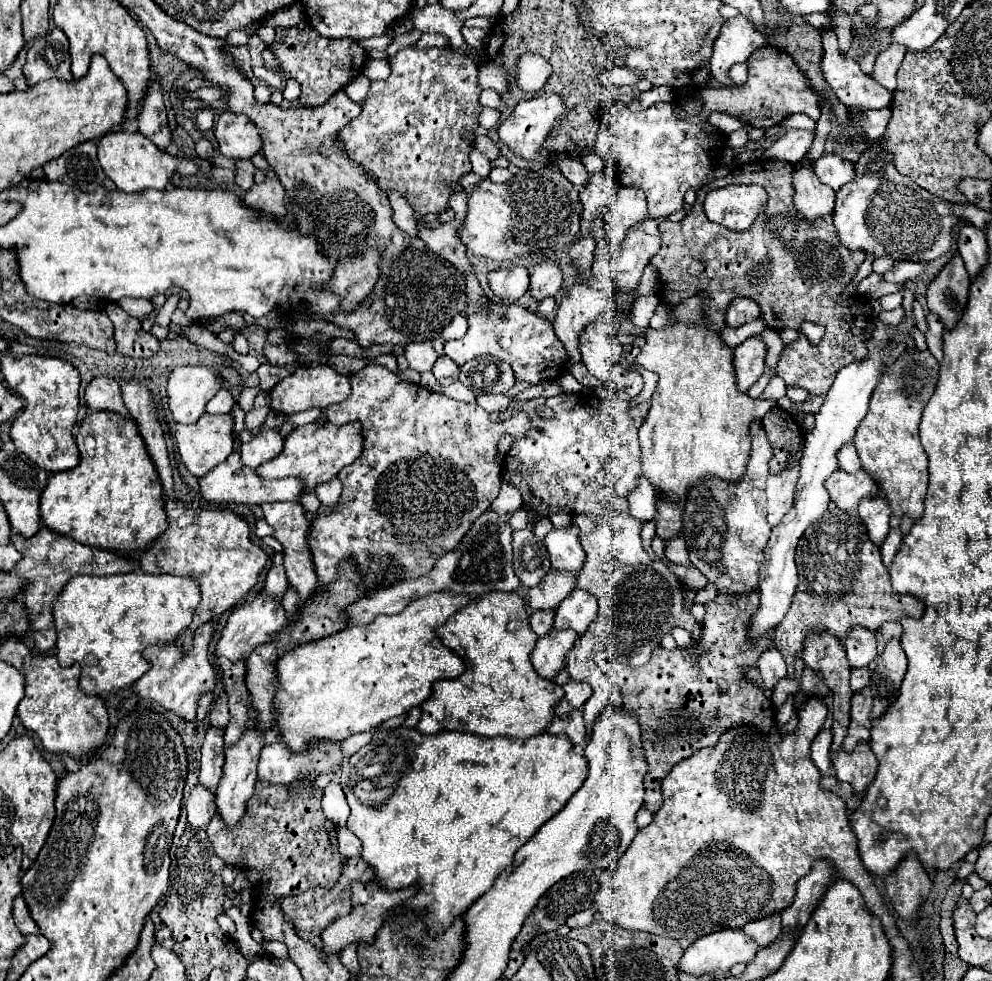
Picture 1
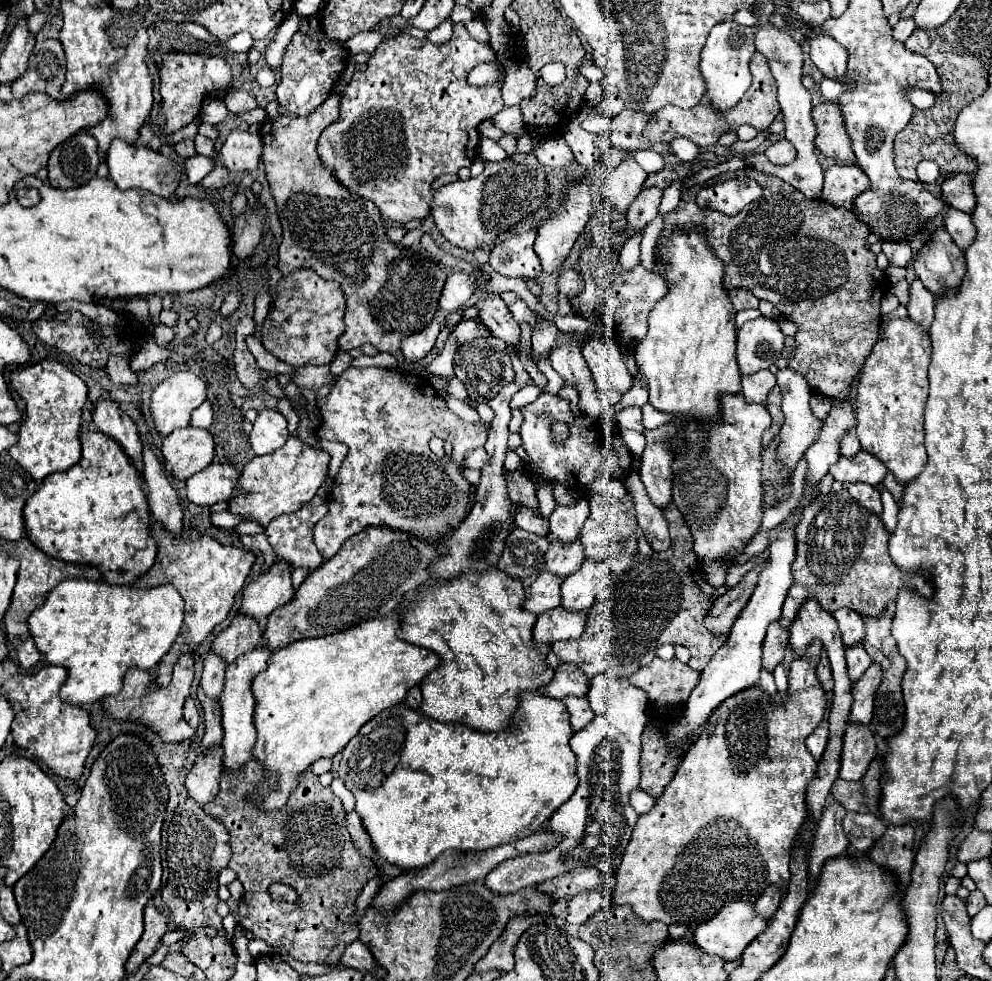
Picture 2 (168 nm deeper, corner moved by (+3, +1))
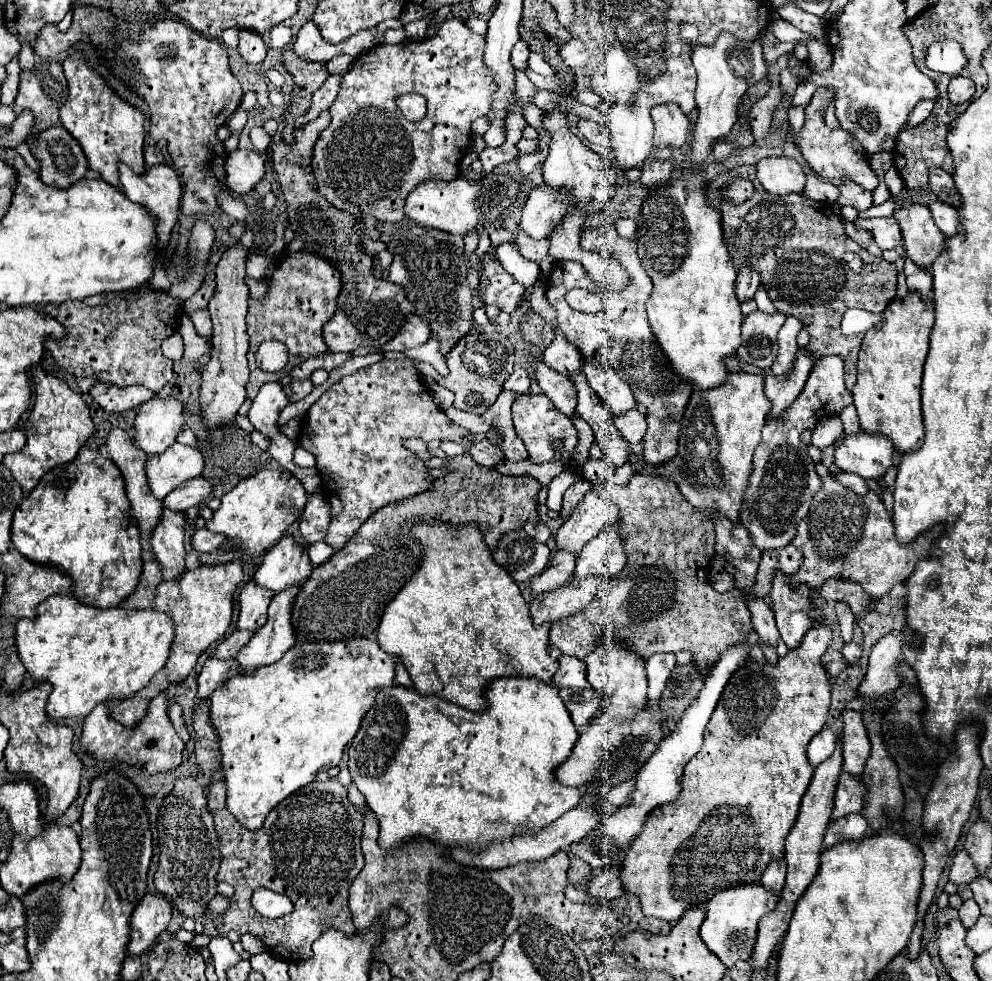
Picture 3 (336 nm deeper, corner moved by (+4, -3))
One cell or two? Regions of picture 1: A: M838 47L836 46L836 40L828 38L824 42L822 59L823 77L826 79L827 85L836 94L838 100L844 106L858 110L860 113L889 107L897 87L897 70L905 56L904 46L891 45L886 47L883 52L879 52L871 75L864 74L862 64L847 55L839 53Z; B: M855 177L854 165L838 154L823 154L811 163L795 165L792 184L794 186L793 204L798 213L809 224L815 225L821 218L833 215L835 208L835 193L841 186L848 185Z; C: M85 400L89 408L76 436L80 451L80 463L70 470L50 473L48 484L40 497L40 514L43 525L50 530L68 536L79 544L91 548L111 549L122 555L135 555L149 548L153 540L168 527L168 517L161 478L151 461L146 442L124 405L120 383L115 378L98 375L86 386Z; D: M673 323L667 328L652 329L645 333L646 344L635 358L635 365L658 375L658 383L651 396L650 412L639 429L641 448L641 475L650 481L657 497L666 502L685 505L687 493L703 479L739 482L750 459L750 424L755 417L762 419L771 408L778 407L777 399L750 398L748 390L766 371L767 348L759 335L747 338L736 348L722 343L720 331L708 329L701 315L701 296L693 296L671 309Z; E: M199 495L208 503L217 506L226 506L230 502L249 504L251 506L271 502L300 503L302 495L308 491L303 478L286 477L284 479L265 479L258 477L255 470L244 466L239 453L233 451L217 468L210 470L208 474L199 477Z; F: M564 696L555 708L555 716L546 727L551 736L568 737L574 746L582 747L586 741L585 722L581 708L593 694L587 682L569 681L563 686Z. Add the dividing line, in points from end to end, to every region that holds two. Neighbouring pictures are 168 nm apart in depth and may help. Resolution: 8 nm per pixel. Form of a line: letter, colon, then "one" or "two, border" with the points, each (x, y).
A: two, border (871, 75), (874, 80), (893, 92)
B: two, border (812, 164), (813, 173), (835, 192)
C: two, border (89, 410), (109, 410), (122, 414), (127, 413)
D: two, border (733, 349), (732, 365), (736, 387), (746, 393)
E: one
F: two, border (580, 709), (576, 709), (566, 717), (555, 716)

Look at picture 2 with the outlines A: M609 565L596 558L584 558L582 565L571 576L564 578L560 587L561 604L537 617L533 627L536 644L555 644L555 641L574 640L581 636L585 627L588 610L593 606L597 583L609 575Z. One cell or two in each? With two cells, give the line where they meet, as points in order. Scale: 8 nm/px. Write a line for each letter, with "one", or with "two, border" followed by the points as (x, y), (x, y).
A: two, border (559, 604), (568, 610), (587, 612)

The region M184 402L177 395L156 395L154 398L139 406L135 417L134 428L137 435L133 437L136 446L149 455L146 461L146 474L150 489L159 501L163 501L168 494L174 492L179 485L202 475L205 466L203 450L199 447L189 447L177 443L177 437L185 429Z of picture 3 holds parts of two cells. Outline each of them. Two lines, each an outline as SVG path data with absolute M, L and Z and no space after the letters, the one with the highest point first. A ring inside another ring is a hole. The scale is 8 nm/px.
M170 394L167 396L156 395L154 398L142 403L139 406L138 413L135 417L134 428L137 435L133 437L136 446L143 449L149 456L157 455L169 448L180 432L185 429L186 417L184 417L184 402L177 395Z
M177 442L162 453L149 456L146 474L154 497L163 501L179 485L202 475L204 466L203 450Z

